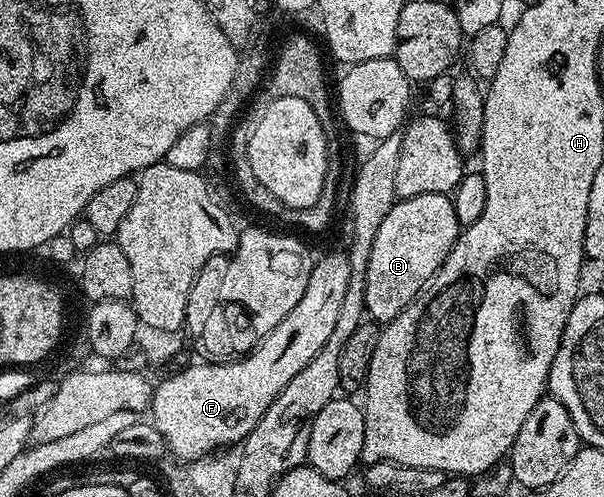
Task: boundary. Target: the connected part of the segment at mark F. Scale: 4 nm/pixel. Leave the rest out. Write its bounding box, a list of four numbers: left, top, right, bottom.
[152,250,350,461]

